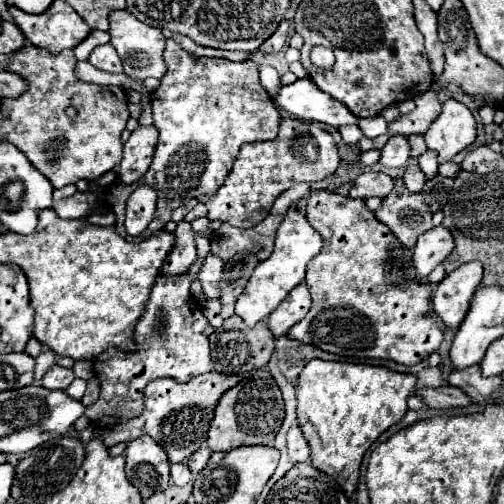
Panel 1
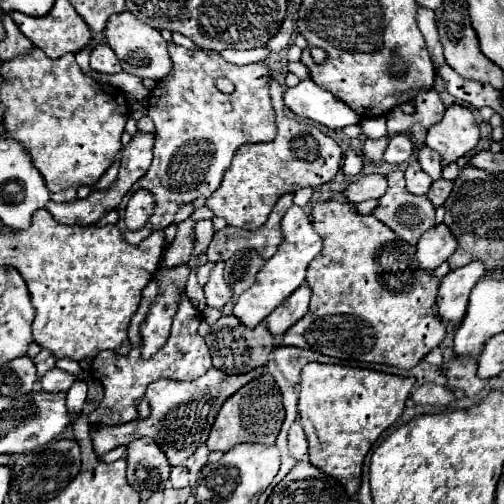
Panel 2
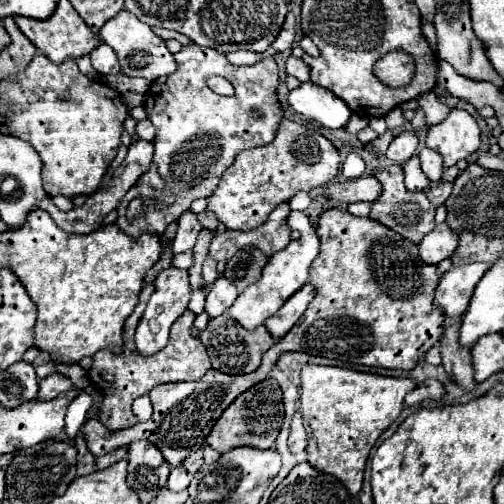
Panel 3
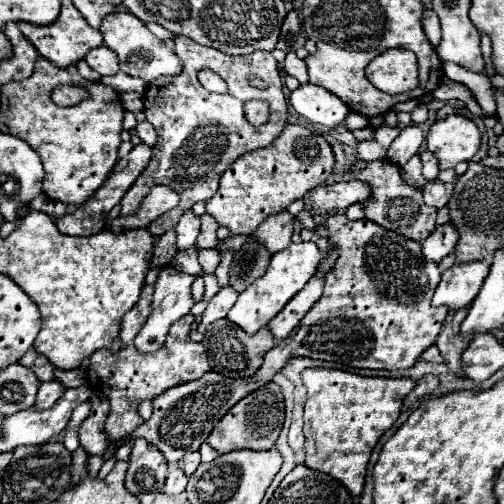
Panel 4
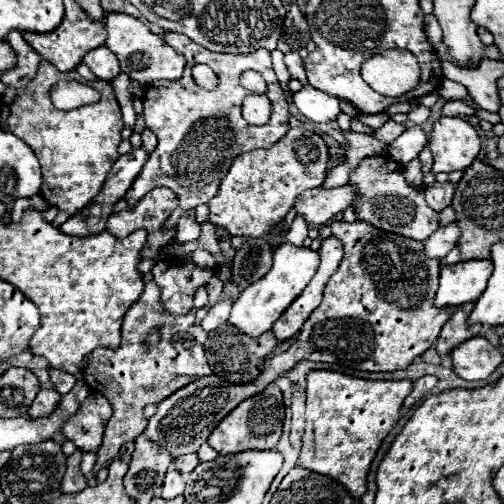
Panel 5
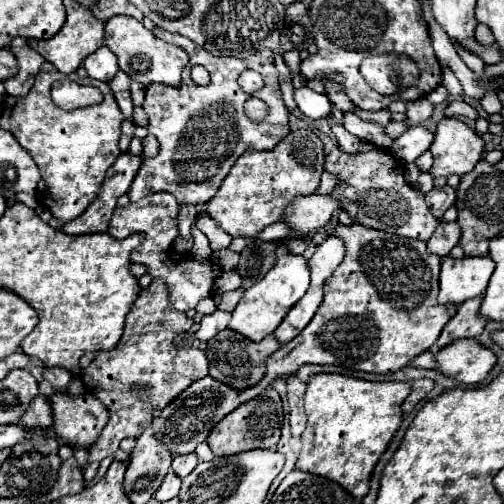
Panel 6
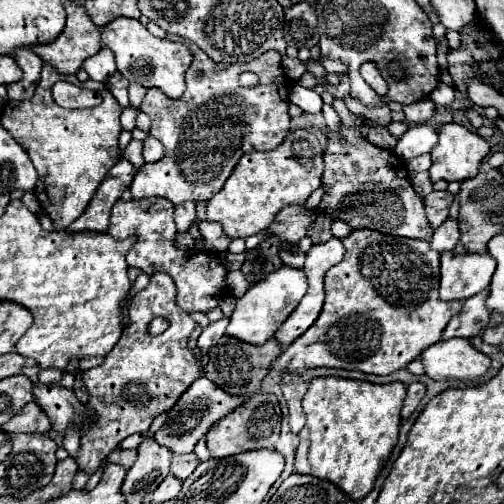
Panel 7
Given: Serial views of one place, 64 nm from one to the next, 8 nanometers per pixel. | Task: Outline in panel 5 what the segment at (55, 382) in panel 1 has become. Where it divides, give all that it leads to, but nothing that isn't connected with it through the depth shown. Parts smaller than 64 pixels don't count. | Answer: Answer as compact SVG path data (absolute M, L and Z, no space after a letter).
M42 388L40 392L38 392L38 396L36 396L36 400L32 402L32 406L28 408L28 416L30 418L40 418L40 416L50 416L54 410L56 410L56 406L58 406L58 402L60 402L60 394L54 390L54 388Z

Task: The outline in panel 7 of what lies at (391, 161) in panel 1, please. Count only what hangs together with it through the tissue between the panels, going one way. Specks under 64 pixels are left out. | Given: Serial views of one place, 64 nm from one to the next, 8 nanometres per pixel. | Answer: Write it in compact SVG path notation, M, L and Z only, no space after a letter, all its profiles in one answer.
M414 124L408 128L408 132L398 140L394 152L398 158L408 160L420 154L432 152L432 148L438 144L438 130L428 124Z

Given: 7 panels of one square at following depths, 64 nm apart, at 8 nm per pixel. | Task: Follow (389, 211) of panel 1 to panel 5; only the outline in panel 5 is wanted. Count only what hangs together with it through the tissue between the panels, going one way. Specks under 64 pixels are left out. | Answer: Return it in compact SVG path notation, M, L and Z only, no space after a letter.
M386 154L360 160L358 166L350 172L348 182L352 182L358 194L352 202L356 218L376 226L378 230L394 232L414 240L426 240L440 226L438 212L434 212L424 200L424 190L406 184L400 172L400 164L390 160L390 156Z

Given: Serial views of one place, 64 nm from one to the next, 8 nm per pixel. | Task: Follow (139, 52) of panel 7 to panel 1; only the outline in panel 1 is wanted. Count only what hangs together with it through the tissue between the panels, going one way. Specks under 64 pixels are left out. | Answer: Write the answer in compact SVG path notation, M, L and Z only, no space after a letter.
M120 10L112 12L110 16L110 44L116 48L118 56L122 58L124 72L132 78L146 80L146 78L162 78L166 74L166 62L164 62L164 44L166 38L158 28L152 28L140 20L136 20L130 12Z

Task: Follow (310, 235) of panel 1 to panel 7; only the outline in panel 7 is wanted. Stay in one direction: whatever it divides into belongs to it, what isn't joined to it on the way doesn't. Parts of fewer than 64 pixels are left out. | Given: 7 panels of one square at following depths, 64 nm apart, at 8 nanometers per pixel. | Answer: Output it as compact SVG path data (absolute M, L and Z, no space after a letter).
M284 266L280 268L280 272L272 272L272 276L266 276L264 280L260 280L260 284L254 284L242 298L238 298L236 308L230 316L230 324L226 328L226 336L246 344L264 344L268 338L274 336L280 324L292 314L292 310L304 298L306 288L308 284L304 270Z

